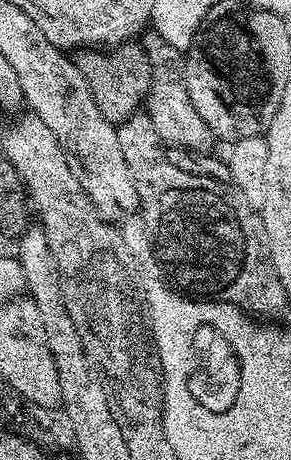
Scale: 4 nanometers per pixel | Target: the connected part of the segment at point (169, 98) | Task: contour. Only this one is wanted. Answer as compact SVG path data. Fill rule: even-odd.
M153 31L141 34L142 50L148 55L148 64L152 67L152 83L144 102L144 112L152 119L156 127L156 135L167 146L175 145L178 149L206 149L212 142L212 134L208 123L200 119L200 111L192 103L192 95L188 95L186 82L186 58L183 50L172 47Z

